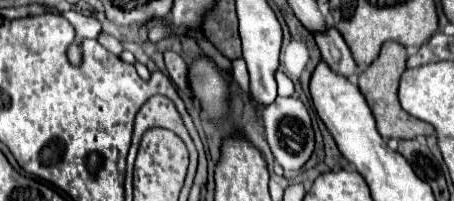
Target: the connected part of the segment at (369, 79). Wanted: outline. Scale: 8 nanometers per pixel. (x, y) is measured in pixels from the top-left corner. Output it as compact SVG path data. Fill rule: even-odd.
M385 42L377 60L363 72L359 74L357 78L357 84L359 84L359 90L365 94L365 100L375 116L375 122L377 122L377 132L389 140L389 138L415 138L419 134L423 136L429 136L433 134L433 126L427 124L427 122L421 122L413 116L409 116L399 100L397 100L397 86L399 86L399 76L403 74L405 70L405 60L407 60L407 54L405 54L405 48L397 42Z

